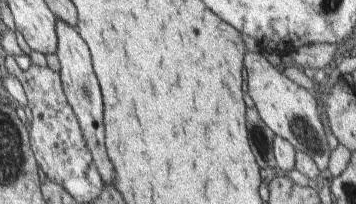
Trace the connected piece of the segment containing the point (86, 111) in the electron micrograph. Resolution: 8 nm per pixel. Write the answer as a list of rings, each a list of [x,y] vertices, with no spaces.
[[[58,19],[55,22],[55,31],[57,34],[57,55],[61,64],[61,81],[63,89],[68,99],[69,106],[73,108],[74,114],[79,120],[87,147],[93,156],[93,161],[99,170],[100,176],[105,184],[114,182],[114,168],[112,162],[106,154],[105,145],[105,126],[103,121],[103,94],[95,70],[93,69],[93,58],[91,50],[80,36],[76,27],[70,26],[64,19]]]

